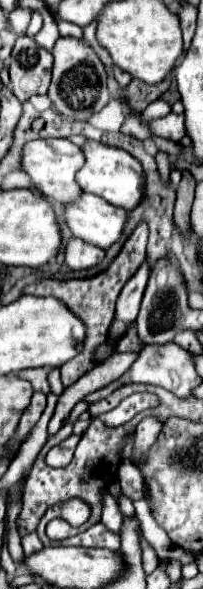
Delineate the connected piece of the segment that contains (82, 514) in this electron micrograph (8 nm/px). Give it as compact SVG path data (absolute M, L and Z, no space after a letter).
M73 497L73 499L61 501L61 503L55 503L53 507L49 507L36 529L36 533L45 547L49 547L52 544L52 541L46 535L46 526L55 517L63 517L71 525L83 525L89 519L89 503L79 499L79 497Z

